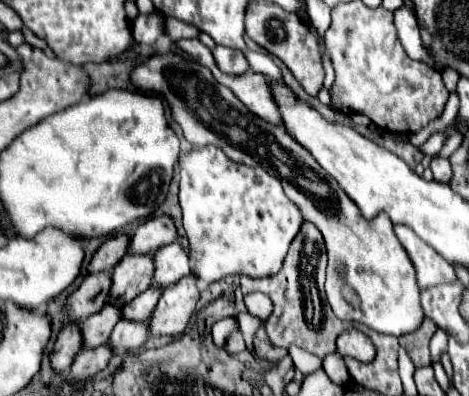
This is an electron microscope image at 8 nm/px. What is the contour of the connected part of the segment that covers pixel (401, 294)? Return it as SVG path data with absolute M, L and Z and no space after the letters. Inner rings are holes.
M172 51L168 55L150 57L134 69L132 83L144 91L158 91L166 97L172 107L172 117L182 127L188 143L194 147L216 145L230 161L262 167L282 183L284 193L302 209L304 219L314 223L324 235L328 249L326 295L338 319L360 321L378 333L394 337L416 331L424 321L416 269L396 239L386 213L378 213L374 219L362 219L358 205L286 129L258 119L232 91L216 83L206 67L184 55Z

